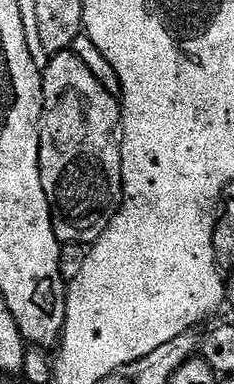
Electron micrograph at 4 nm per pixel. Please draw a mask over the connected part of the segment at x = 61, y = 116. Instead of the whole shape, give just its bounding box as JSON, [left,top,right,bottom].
[39,51,123,247]

